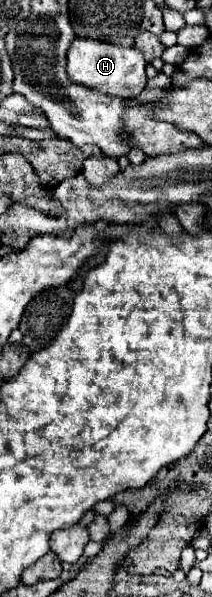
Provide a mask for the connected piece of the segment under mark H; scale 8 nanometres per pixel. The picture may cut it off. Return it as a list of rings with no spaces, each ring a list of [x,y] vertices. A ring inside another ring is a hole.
[[[75,38],[67,52],[67,72],[73,82],[81,82],[83,86],[119,98],[135,98],[143,92],[143,88],[147,86],[145,66],[147,62],[141,50],[137,50],[135,46],[97,42],[91,38]]]

